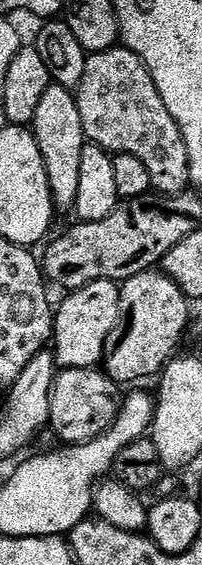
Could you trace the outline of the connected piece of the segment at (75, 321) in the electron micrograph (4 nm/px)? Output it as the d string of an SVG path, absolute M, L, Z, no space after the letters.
M95 281L81 289L71 290L61 305L54 309L54 332L51 344L56 345L54 356L60 369L95 369L103 362L106 339L118 323L120 285L114 281Z

